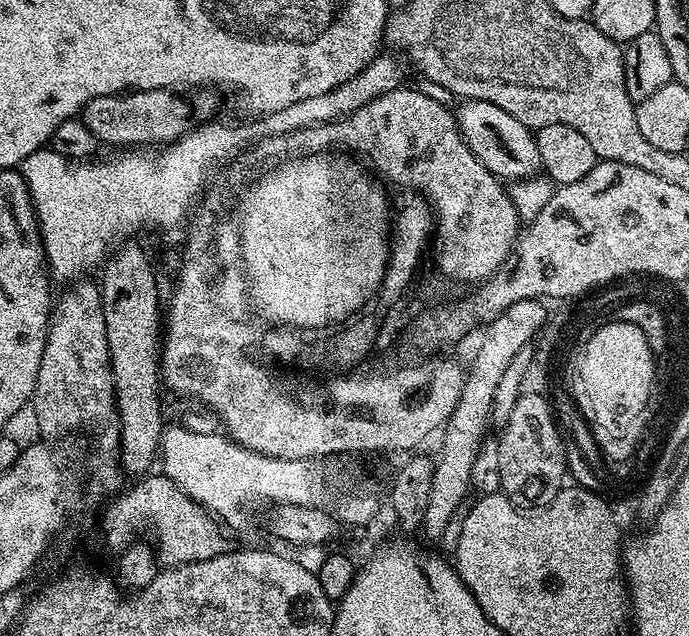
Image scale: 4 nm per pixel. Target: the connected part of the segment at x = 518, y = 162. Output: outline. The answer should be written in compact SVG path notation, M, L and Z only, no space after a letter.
M467 100L461 105L456 110L460 132L471 152L491 173L501 180L515 182L541 171L541 155L538 154L536 137L531 129L489 100Z

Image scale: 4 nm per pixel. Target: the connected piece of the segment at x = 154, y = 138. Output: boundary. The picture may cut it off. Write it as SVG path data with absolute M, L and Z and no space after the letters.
M132 90L127 94L99 96L86 102L82 118L101 145L124 144L120 146L163 146L172 144L188 135L197 127L198 120L192 117L192 106L180 90Z

